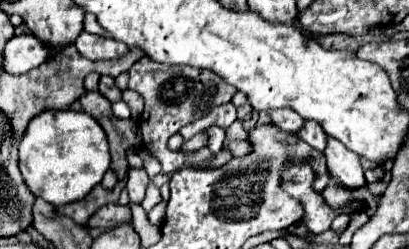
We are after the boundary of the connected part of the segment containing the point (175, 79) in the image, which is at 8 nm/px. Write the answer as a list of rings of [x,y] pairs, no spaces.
[[[144,55],[130,67],[128,87],[138,91],[144,99],[144,113],[140,115],[142,145],[160,161],[164,175],[174,173],[184,165],[202,167],[214,157],[212,151],[188,151],[188,153],[170,151],[168,139],[174,133],[178,133],[180,127],[204,117],[214,107],[228,103],[236,93],[232,85],[226,85],[222,77],[218,77],[216,73],[210,73],[208,69],[194,69],[188,65],[162,65],[162,63],[150,61],[150,57]]]

